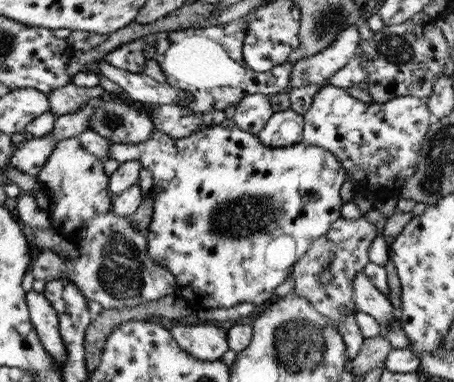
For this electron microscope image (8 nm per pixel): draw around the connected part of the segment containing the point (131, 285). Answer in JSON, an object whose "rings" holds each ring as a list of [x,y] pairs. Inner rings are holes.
{"rings":[[[44,111],[26,123],[23,130],[30,137],[44,137],[46,133],[51,133],[56,138],[52,152],[37,171],[35,179],[39,187],[50,195],[52,207],[44,210],[48,211],[54,223],[51,229],[74,241],[78,255],[64,263],[49,249],[36,253],[30,265],[33,278],[44,282],[68,278],[78,286],[84,298],[96,301],[103,309],[132,307],[177,291],[170,270],[156,264],[146,254],[144,233],[132,226],[129,217],[112,212],[109,176],[104,173],[103,161],[86,151],[76,136],[58,140],[55,124],[55,116],[50,111]]]}

